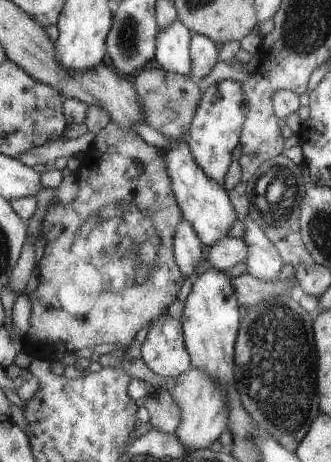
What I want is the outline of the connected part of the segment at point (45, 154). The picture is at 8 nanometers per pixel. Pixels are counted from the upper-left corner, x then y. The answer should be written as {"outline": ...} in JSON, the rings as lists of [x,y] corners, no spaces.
{"outline":[[[92,131],[75,138],[66,140],[56,139],[47,141],[37,146],[30,147],[23,151],[16,160],[25,166],[33,166],[35,164],[44,164],[52,166],[55,159],[60,157],[75,156],[78,152],[83,152],[91,145],[96,134]]]}

